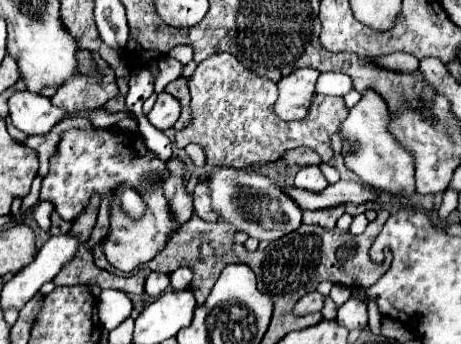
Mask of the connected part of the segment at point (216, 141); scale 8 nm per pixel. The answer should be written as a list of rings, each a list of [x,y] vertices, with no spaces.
[[[217,53],[201,61],[189,81],[189,89],[191,121],[185,129],[175,131],[174,145],[179,149],[191,143],[203,147],[207,165],[225,163],[233,167],[253,167],[277,161],[283,151],[297,147],[309,147],[329,163],[333,159],[331,135],[339,131],[349,111],[343,97],[315,94],[303,121],[279,121],[273,113],[275,83],[253,75],[229,53]]]

